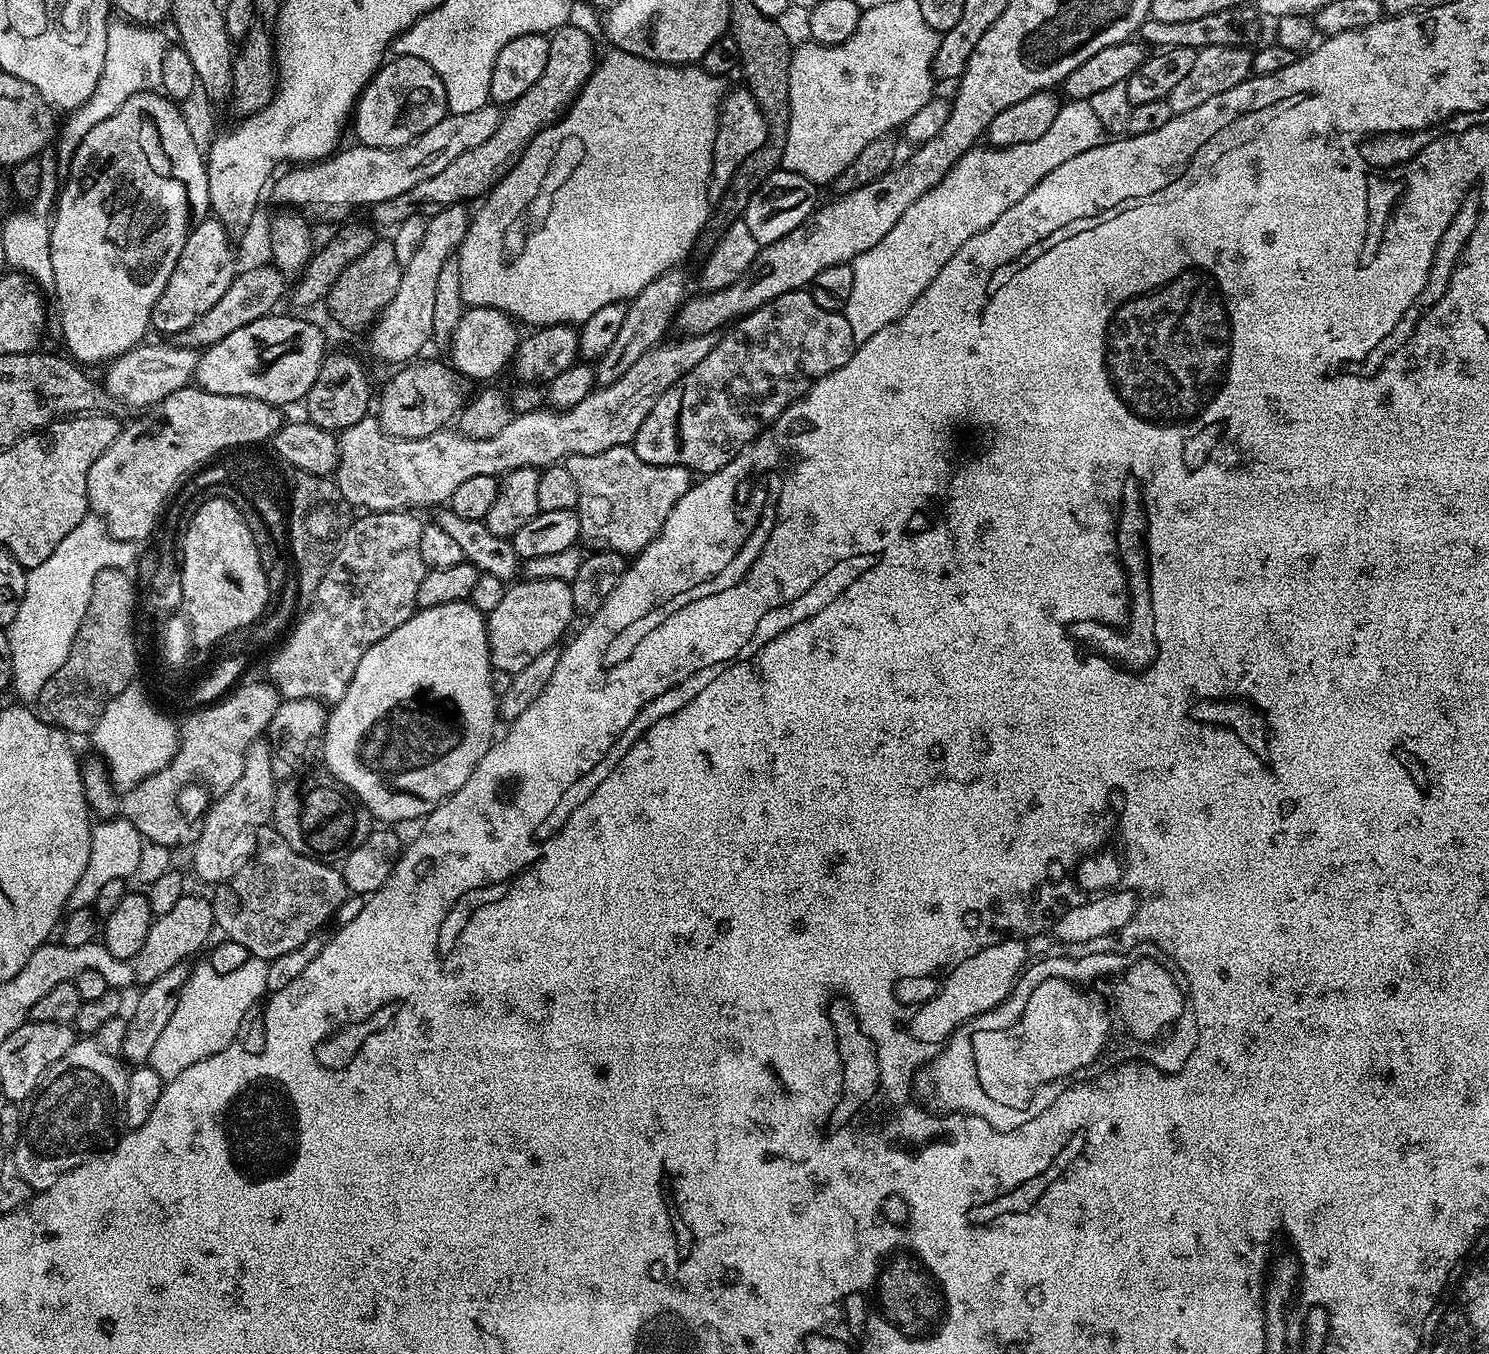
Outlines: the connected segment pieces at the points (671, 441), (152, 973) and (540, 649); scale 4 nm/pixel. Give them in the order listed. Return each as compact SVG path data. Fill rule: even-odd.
M808 290L782 294L749 316L741 316L717 339L713 350L698 366L657 398L630 447L642 462L658 466L682 466L693 474L722 470L726 462L733 460L794 401L801 400L822 377L838 370L838 366L846 366L857 347L843 311L823 309Z
M185 894L178 898L178 902L167 914L155 917L150 926L150 934L146 934L146 942L142 942L142 950L138 950L135 960L132 961L132 969L136 975L135 983L143 986L154 982L170 966L191 961L191 956L203 946L209 943L208 935L214 932L216 919L212 913L211 899L206 895L192 896Z
M521 579L505 587L502 603L487 613L486 619L488 653L492 659L492 667L513 674L521 672L526 670L526 666L530 666L530 662L534 662L534 658L546 654L546 650L561 643L560 635L574 619L572 585L567 580Z

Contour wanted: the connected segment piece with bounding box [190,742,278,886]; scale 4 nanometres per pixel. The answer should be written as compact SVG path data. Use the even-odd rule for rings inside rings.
M267 743L252 744L246 754L246 762L242 766L242 778L238 778L238 782L234 782L234 786L230 786L226 794L213 800L212 807L205 812L190 848L192 872L202 883L212 884L211 886L227 885L232 875L250 859L247 832L252 832L271 821L278 787L276 775L270 766L271 757L272 750Z

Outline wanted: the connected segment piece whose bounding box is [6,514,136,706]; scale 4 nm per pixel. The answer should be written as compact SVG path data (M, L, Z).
M89 514L54 546L54 554L46 558L46 562L38 562L38 566L27 569L26 590L22 594L22 602L18 606L18 614L6 625L8 634L8 645L10 646L10 666L12 667L11 691L16 691L16 696L21 705L35 705L36 700L42 694L42 686L58 674L62 662L70 658L70 646L74 646L74 638L86 618L86 610L90 606L90 598L94 590L94 578L107 568L127 569L128 563L135 558L136 552L133 541L116 540L108 533L104 521L95 514Z

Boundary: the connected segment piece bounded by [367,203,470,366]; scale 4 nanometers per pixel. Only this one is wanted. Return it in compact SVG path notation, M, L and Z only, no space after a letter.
M463 203L450 205L433 216L427 217L426 235L414 258L409 264L403 265L400 281L398 282L398 294L394 294L391 300L371 325L368 336L368 348L380 360L385 360L392 366L400 366L405 362L412 362L424 348L424 343L429 343L432 335L431 323L434 311L434 293L437 290L438 274L445 265L446 260L454 256L460 243L466 238L470 212Z

